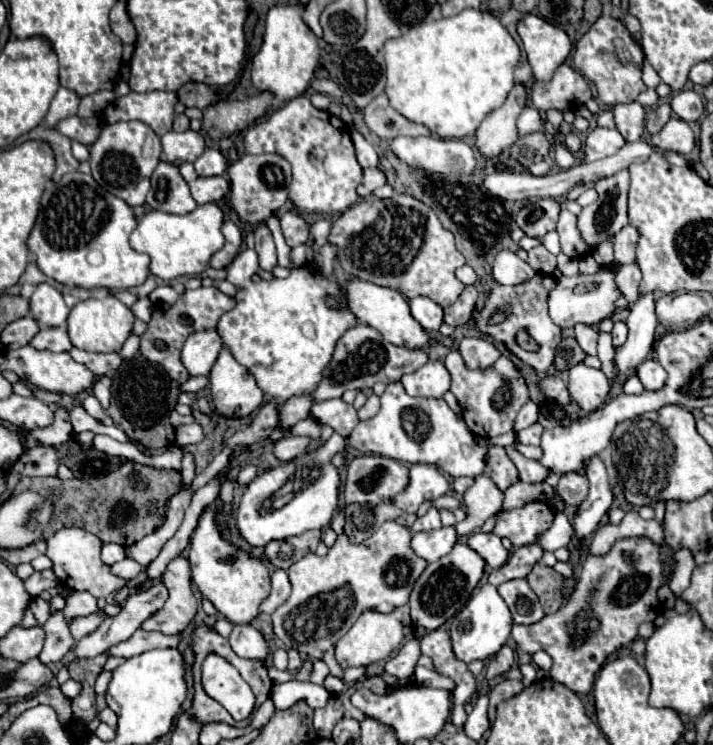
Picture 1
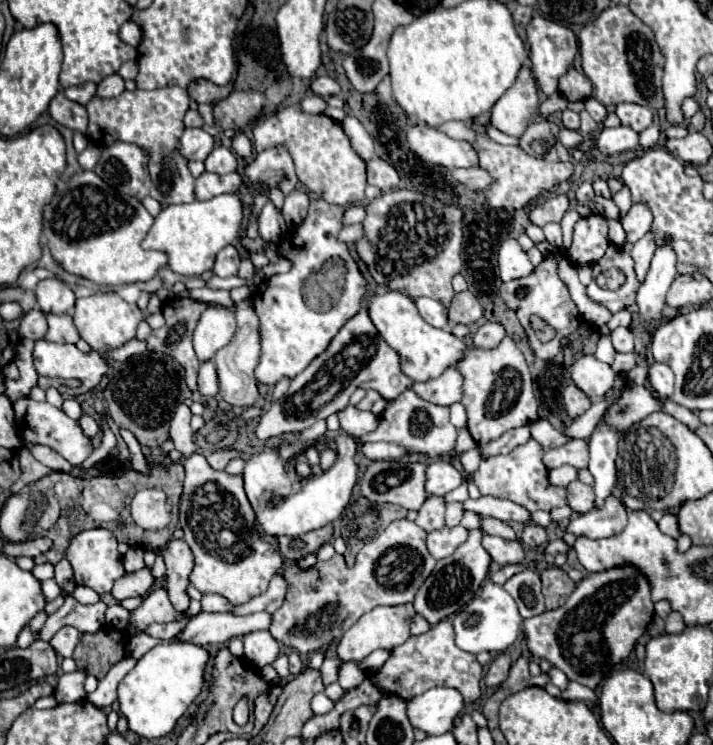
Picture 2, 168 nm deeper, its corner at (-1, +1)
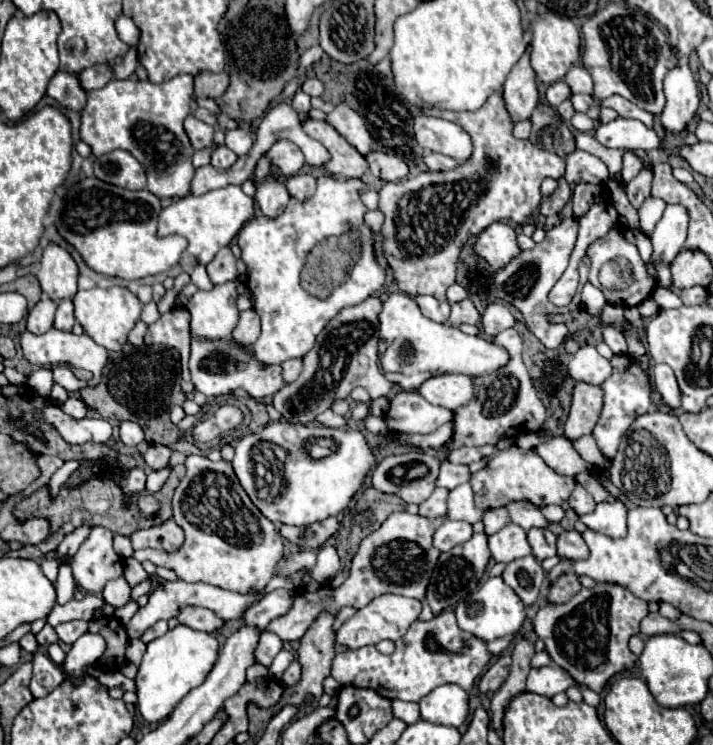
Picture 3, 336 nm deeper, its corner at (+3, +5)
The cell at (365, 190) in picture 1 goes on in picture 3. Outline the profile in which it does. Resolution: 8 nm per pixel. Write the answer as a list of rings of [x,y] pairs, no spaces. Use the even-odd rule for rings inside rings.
[[[372,152],[366,158],[368,158],[372,174],[386,182],[396,182],[408,176],[408,164],[400,160],[398,156],[390,156],[384,152]]]

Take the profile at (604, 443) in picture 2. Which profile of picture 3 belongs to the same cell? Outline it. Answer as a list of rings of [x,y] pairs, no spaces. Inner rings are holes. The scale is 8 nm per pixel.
[[[628,354],[614,356],[612,358],[612,368],[614,368],[612,376],[602,384],[602,388],[604,388],[604,410],[602,410],[598,426],[594,428],[594,438],[596,438],[596,444],[598,444],[600,452],[604,454],[604,458],[614,458],[616,456],[618,444],[620,444],[622,436],[628,432],[630,424],[638,416],[646,414],[652,408],[650,378],[648,378],[648,372],[638,364],[638,360],[634,360]]]

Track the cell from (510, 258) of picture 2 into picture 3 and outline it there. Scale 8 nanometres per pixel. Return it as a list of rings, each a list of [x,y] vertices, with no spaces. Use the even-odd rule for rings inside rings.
[[[506,222],[490,224],[474,242],[474,254],[484,258],[494,270],[504,268],[520,248],[516,244],[516,230]]]

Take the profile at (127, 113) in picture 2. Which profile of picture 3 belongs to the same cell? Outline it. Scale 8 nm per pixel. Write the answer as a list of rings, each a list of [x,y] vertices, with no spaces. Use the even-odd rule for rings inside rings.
[[[180,74],[162,84],[152,84],[152,82],[142,82],[142,80],[112,80],[104,88],[88,92],[88,102],[82,110],[80,136],[86,144],[90,144],[92,154],[96,156],[102,156],[112,150],[126,150],[134,158],[144,162],[146,176],[148,176],[146,188],[158,198],[182,198],[190,192],[190,182],[194,176],[194,166],[192,166],[194,148],[182,126],[184,118],[190,114],[192,94],[194,94],[192,74]]]

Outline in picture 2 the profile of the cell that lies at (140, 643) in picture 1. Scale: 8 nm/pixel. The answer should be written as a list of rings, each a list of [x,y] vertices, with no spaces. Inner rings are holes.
[[[200,612],[192,616],[186,628],[180,632],[180,642],[224,644],[232,636],[244,636],[248,632],[266,630],[270,626],[270,614],[258,612],[250,616],[236,616],[230,612]]]

